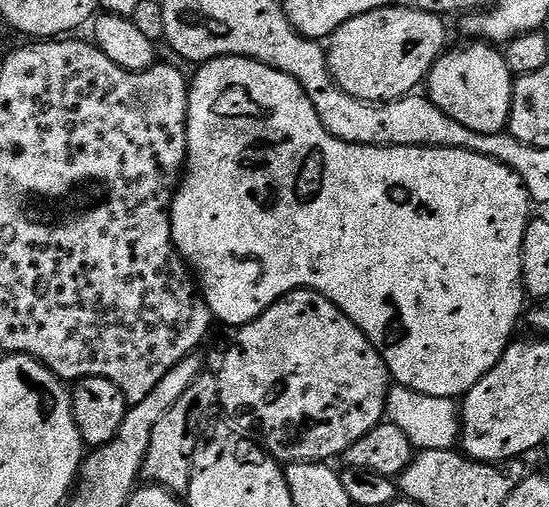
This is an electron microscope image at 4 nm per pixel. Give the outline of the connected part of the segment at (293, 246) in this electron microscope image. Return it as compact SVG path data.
M225 55L225 56L224 56L224 57L220 57L220 58L219 58L219 59L209 59L209 60L208 60L208 61L207 61L207 62L206 62L206 63L204 63L204 64L201 64L201 66L199 66L199 67L198 67L198 68L197 68L197 70L195 70L195 71L198 71L198 72L196 72L196 73L195 73L195 75L194 75L194 79L193 79L193 75L192 75L192 78L191 78L191 79L190 79L190 80L189 80L189 83L188 83L188 86L189 86L189 89L190 89L190 100L189 100L189 101L188 101L188 117L187 117L187 118L186 118L186 166L185 166L185 168L184 168L184 170L183 170L183 172L182 172L182 178L181 178L181 180L180 180L180 182L179 182L179 184L178 184L178 186L177 186L177 188L176 188L176 190L175 190L175 192L174 192L174 201L173 201L173 203L171 203L171 205L170 205L170 228L171 228L171 229L172 229L172 241L173 241L173 242L174 242L174 250L175 250L175 251L177 251L177 252L178 252L178 254L179 254L179 255L181 255L181 256L182 256L182 258L183 258L183 259L185 259L185 261L186 261L186 266L187 266L187 267L189 267L189 268L190 268L190 270L191 270L191 272L193 272L193 274L194 274L194 275L195 275L195 276L196 276L196 279L197 279L197 282L198 282L198 283L199 283L199 284L200 284L200 290L201 290L201 293L202 293L202 295L203 295L203 297L204 297L204 298L205 298L205 299L206 299L206 303L207 303L207 304L208 304L208 305L209 305L209 307L210 307L210 314L211 314L211 316L213 316L213 318L214 318L214 319L215 319L215 320L217 320L217 322L218 322L218 319L219 319L219 321L220 321L220 322L222 322L222 323L227 323L227 325L228 325L228 326L230 326L230 327L231 327L231 329L237 329L237 328L239 328L239 327L242 327L242 326L243 326L243 325L245 325L245 324L246 324L246 323L251 323L251 322L252 322L252 321L253 321L253 319L255 319L255 318L256 318L256 317L260 317L260 316L261 316L261 315L262 315L262 314L263 314L263 313L265 313L265 312L266 312L266 310L268 310L268 308L270 308L270 307L271 307L271 305L272 305L272 304L274 304L274 302L275 302L275 301L276 301L276 300L277 300L277 299L283 299L283 298L284 298L284 297L285 297L285 295L287 295L287 294L288 294L288 293L292 293L292 292L293 292L293 291L301 291L301 290L303 290L303 289L305 289L305 290L308 290L308 291L318 291L318 292L319 292L319 293L321 293L321 294L322 294L322 295L323 295L323 296L324 296L324 297L328 297L328 298L329 298L329 299L331 299L331 301L333 301L333 302L334 302L334 304L335 304L335 305L336 305L336 306L337 306L337 307L339 307L339 308L340 308L340 309L341 309L341 311L342 311L342 312L344 312L344 313L345 313L345 315L346 315L346 316L348 316L348 317L349 317L349 318L350 318L350 320L351 320L351 321L353 321L353 323L354 323L354 324L355 324L355 325L357 325L357 327L359 327L359 329L360 329L360 330L361 330L361 331L363 331L363 332L364 332L364 334L365 334L365 335L366 335L366 336L367 336L367 337L368 337L368 341L372 341L372 345L373 345L373 346L374 346L374 348L376 348L376 350L377 350L377 351L378 351L378 352L380 352L380 354L382 354L382 359L383 359L383 360L384 360L384 361L385 361L385 362L386 362L386 368L387 368L387 369L388 369L388 370L389 370L389 371L390 371L390 377L391 377L391 380L393 380L393 382L394 382L394 383L395 383L395 384L397 384L397 386L399 386L399 387L411 387L411 388L412 388L412 389L413 389L413 390L414 390L414 391L415 391L415 392L416 392L416 393L424 393L424 394L425 394L425 395L427 395L427 396L428 396L428 397L444 397L444 398L445 398L445 399L453 399L453 400L457 400L457 399L458 399L458 398L459 398L459 397L461 397L461 396L464 396L464 395L467 395L467 394L468 394L468 393L469 393L469 392L470 392L470 390L471 390L471 389L472 389L472 385L476 385L476 381L480 381L480 377L484 377L484 376L485 376L485 375L486 375L486 374L487 374L487 373L488 373L488 372L489 372L489 371L491 371L491 369L493 369L493 368L494 368L494 366L496 366L496 365L497 365L497 363L498 363L498 362L499 362L499 361L500 361L500 357L501 357L501 356L502 356L502 354L504 354L504 353L505 353L505 351L506 351L506 348L507 348L507 347L509 347L509 346L510 346L510 344L511 344L511 342L512 342L512 340L513 340L513 339L514 339L514 338L515 338L515 335L516 335L516 332L514 332L514 330L516 330L516 329L517 329L517 327L518 327L518 323L519 323L519 327L520 327L520 320L521 320L521 319L522 319L522 318L523 318L523 315L524 315L524 303L523 303L523 307L522 307L522 299L523 299L523 300L524 300L524 288L523 288L523 286L522 286L522 246L523 246L523 245L524 245L524 233L525 233L525 232L526 232L526 225L527 225L527 223L529 223L529 222L530 222L530 220L531 220L531 218L532 218L532 212L530 212L530 207L531 207L531 208L532 208L532 200L531 200L531 197L530 197L530 194L529 194L529 193L528 193L528 189L527 189L527 188L526 188L526 186L525 186L525 185L524 185L524 181L520 181L520 177L519 177L519 176L518 176L518 174L516 174L516 173L515 173L515 171L513 171L513 170L512 170L512 169L508 169L508 165L504 165L504 164L503 164L503 163L501 163L501 162L500 162L500 161L496 161L496 160L495 160L495 159L493 159L493 158L492 158L492 157L484 157L484 156L483 156L483 155L481 155L481 154L480 154L480 153L476 153L476 152L475 152L475 151L465 151L465 150L464 150L464 149L456 149L456 148L455 148L455 147L369 147L369 146L368 146L368 145L356 145L356 144L355 144L355 143L345 143L345 142L344 142L344 141L340 141L340 140L339 140L339 139L337 139L337 138L336 138L336 137L332 137L332 136L331 136L331 135L330 135L330 134L329 134L329 133L328 133L328 129L324 129L324 125L323 125L323 124L322 124L322 122L321 122L321 121L320 121L320 117L319 117L319 116L318 116L318 114L317 114L317 113L316 113L316 105L312 105L312 101L311 101L311 100L310 100L310 98L309 98L309 97L308 97L308 93L304 93L304 89L303 89L303 88L302 88L302 87L301 87L301 86L300 86L300 85L299 85L299 84L298 84L298 83L297 83L297 81L296 81L296 80L294 80L294 79L293 79L293 78L292 78L292 77L288 77L288 73L284 73L284 72L283 72L283 71L277 71L277 70L276 70L276 69L272 69L272 68L271 68L271 67L269 67L269 66L268 66L268 65L264 65L264 64L263 64L263 63L258 63L258 62L257 62L257 61L256 61L256 60L254 60L254 59L242 59L242 58L241 58L241 57L239 57L239 56L238 56L238 55Z

